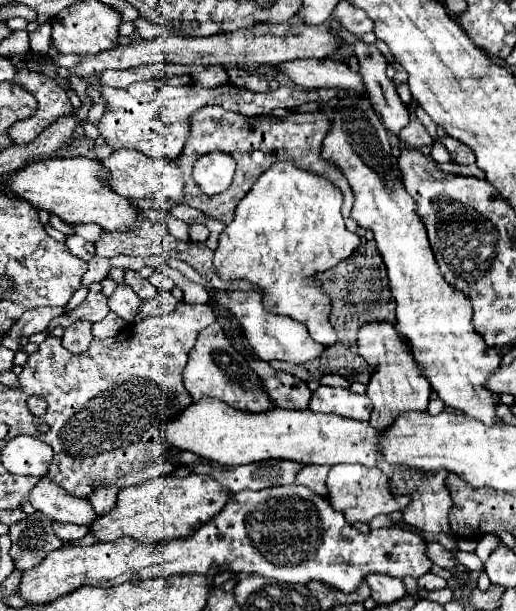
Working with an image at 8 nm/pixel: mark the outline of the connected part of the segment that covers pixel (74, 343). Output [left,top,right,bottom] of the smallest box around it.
[63,323,93,353]

